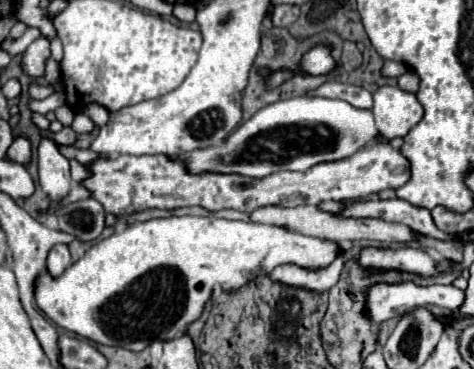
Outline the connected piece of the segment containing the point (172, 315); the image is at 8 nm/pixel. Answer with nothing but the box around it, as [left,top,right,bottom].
[34,216,342,352]

